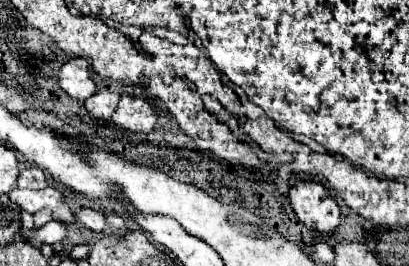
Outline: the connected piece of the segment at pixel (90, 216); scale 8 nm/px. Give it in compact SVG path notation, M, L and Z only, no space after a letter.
M80 209L76 213L76 219L90 231L98 231L98 233L106 231L106 217L96 209Z

